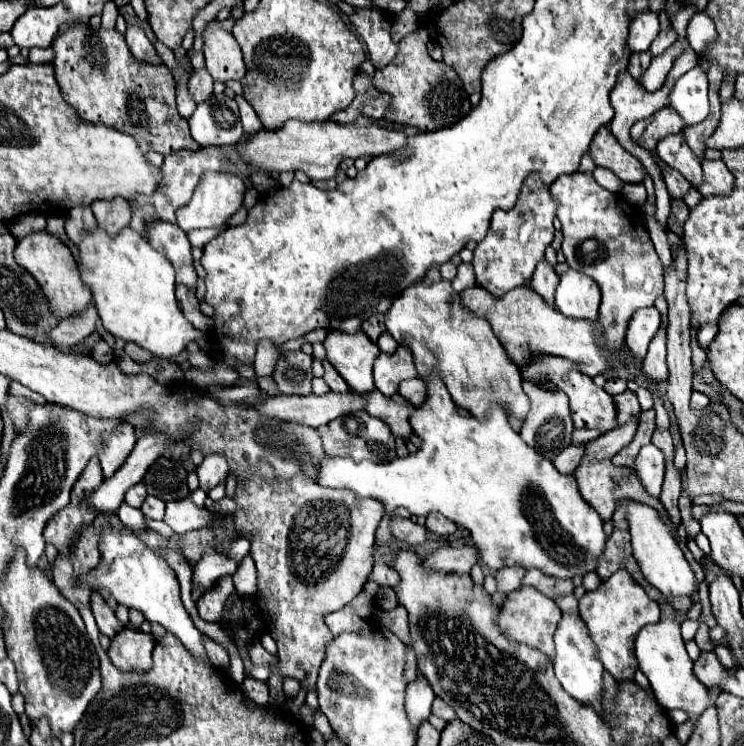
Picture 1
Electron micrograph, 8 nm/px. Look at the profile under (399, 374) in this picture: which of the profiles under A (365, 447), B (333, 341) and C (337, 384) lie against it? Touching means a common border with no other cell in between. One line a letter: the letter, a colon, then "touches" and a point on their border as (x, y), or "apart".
A: apart
B: touches (372, 371)
C: apart

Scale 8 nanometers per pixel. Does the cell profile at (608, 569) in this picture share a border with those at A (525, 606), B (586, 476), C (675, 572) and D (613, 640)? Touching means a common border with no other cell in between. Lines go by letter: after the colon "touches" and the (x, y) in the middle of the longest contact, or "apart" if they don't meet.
A: apart
B: touches (615, 506)
C: touches (635, 558)
D: touches (636, 582)

